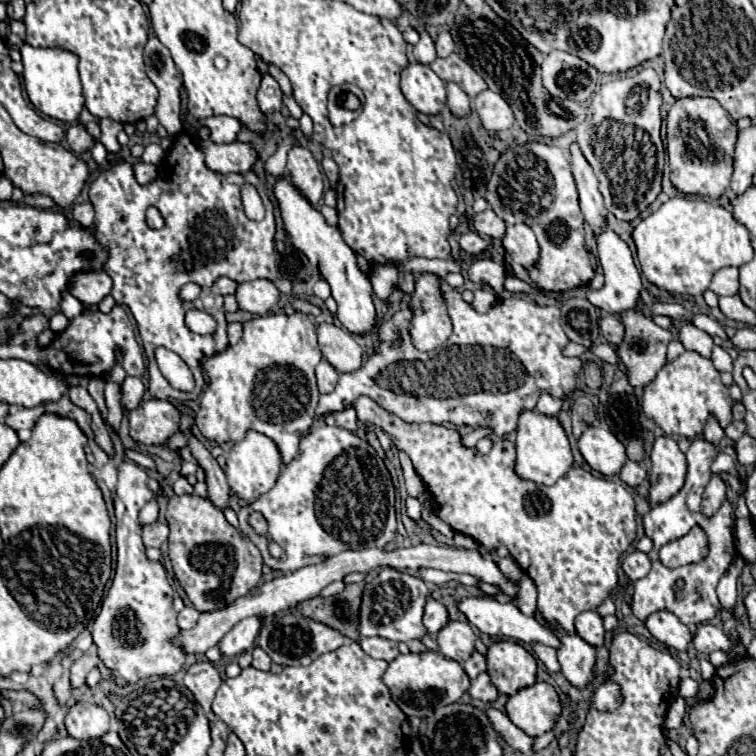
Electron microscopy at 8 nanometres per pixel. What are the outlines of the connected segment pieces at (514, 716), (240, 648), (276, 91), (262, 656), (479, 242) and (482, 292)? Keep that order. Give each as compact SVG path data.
M536 682L528 688L522 688L506 702L508 718L532 738L552 730L560 710L560 698L546 682Z
M260 618L240 620L218 644L222 656L236 656L242 652L250 652L254 648L254 640L260 632Z
M262 74L262 82L258 88L258 104L264 114L278 112L282 106L282 90L270 74Z
M254 648L254 650L252 650L252 656L254 656L254 660L252 660L252 666L254 666L254 668L258 668L258 670L270 670L272 660L270 660L270 656L268 656L264 650Z
M466 232L460 236L460 246L468 254L480 254L480 252L490 248L490 242L484 240L482 236L478 236L476 232Z
M478 288L478 290L474 290L472 308L474 308L476 312L480 312L480 314L488 312L488 310L494 306L494 302L496 302L496 296L494 296L488 288Z

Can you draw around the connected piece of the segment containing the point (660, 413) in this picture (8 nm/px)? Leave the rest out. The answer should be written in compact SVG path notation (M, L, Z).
M686 350L676 360L668 362L656 376L656 380L644 388L642 410L646 418L650 418L656 426L664 430L666 436L672 438L688 438L694 440L702 436L702 428L706 426L706 416L712 416L726 428L732 422L732 398L728 388L720 380L720 372L714 368L710 358L698 356L698 352Z

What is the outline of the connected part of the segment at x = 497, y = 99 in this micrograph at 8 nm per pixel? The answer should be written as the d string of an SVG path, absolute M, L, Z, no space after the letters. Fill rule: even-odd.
M484 90L474 98L474 110L486 130L508 130L516 122L510 104L492 90Z

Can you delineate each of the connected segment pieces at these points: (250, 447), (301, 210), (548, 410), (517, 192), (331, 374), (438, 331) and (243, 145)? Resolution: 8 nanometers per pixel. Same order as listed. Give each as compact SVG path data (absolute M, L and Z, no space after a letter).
M248 432L244 440L236 442L228 456L226 456L226 478L228 478L228 484L232 488L232 492L250 502L250 500L256 500L258 496L266 494L270 488L274 488L278 476L280 476L280 452L276 448L276 444L266 438L264 434L258 434L258 432Z
M286 178L278 180L278 184L274 186L274 194L280 202L280 214L284 220L284 228L292 238L292 244L308 256L311 264L318 264L322 278L330 284L332 298L338 304L336 316L342 326L356 336L370 334L376 328L378 318L372 300L372 284L368 274L358 266L356 252L342 240L340 230L336 226L328 226L324 216L316 208L312 208L310 202Z
M542 394L540 400L538 400L536 410L546 414L546 416L554 416L554 414L558 414L562 410L562 400L558 400L558 398L550 396L550 394Z
M526 142L506 150L494 164L494 172L492 172L492 178L488 180L484 198L506 224L524 222L534 230L540 244L540 258L528 270L528 276L538 288L552 290L552 292L566 292L578 286L586 286L594 278L594 270L590 266L590 258L584 248L584 226L582 226L584 216L578 206L578 192L576 192L576 184L570 172L570 162L564 150L544 142Z
M322 360L322 362L316 366L316 378L318 378L318 388L320 388L320 392L322 392L322 394L328 394L328 392L334 390L334 386L336 386L336 382L338 382L338 372L336 372L336 368L334 368L330 362Z
M418 274L416 290L412 294L412 328L410 336L418 350L428 352L440 348L452 334L452 324L442 302L438 276Z
M184 126L200 144L206 154L206 166L220 174L230 172L248 172L256 160L260 158L258 150L250 142L230 142L230 144L214 144L210 140L200 140L192 126Z

